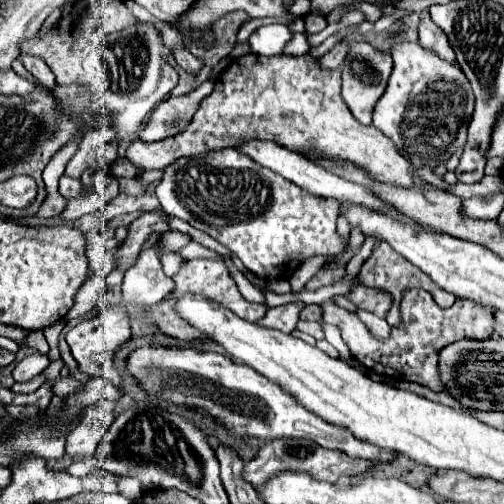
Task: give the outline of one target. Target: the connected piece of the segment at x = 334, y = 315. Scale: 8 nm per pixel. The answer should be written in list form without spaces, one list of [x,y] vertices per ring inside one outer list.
[[[410,288],[404,294],[402,300],[402,324],[398,328],[392,328],[392,334],[386,342],[378,342],[368,328],[360,322],[360,318],[344,308],[338,308],[332,300],[322,304],[322,320],[328,324],[336,324],[342,332],[342,340],[348,344],[352,356],[356,362],[366,366],[368,370],[374,370],[386,378],[394,380],[408,380],[428,386],[434,392],[442,392],[444,384],[438,378],[438,350],[462,340],[482,340],[488,338],[492,332],[492,308],[476,304],[472,300],[456,298],[452,308],[438,308],[438,304],[432,300],[432,296],[426,290]]]

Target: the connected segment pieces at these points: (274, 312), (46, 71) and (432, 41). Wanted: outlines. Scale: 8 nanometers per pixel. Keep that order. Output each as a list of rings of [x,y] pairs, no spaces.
[[[290,302],[290,304],[284,304],[284,306],[268,308],[266,316],[256,324],[266,326],[266,328],[276,328],[276,330],[288,334],[296,328],[298,314],[300,314],[302,308],[304,308],[304,302]]]
[[[20,54],[18,60],[24,64],[24,68],[26,68],[34,78],[40,80],[42,86],[46,86],[46,88],[54,86],[54,82],[56,82],[56,80],[54,80],[54,74],[52,74],[52,70],[46,66],[46,62],[44,62],[42,58],[28,56],[28,54]]]
[[[428,18],[422,20],[418,26],[418,34],[420,34],[420,44],[428,50],[432,50],[434,54],[440,54],[440,58],[444,58],[446,62],[456,62],[454,50],[446,38],[446,34]]]

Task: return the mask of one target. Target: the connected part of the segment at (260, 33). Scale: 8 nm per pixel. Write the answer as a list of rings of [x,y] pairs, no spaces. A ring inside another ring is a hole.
[[[268,24],[268,26],[256,28],[250,34],[248,44],[254,54],[276,56],[276,54],[282,54],[282,48],[288,40],[290,40],[290,30],[284,24]]]

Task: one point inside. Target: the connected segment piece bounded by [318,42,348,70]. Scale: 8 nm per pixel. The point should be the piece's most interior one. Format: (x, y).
(333, 59)

